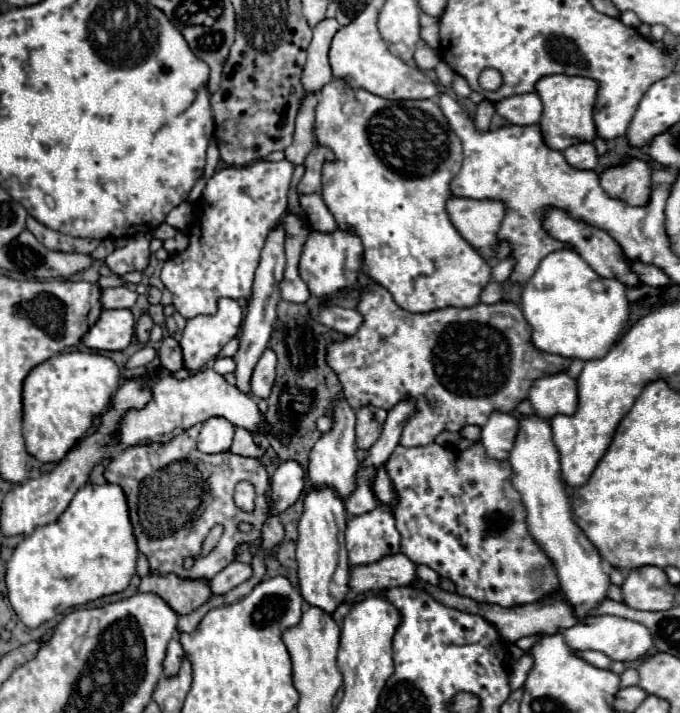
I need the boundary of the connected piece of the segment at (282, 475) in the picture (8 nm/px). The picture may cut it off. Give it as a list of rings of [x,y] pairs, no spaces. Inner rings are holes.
[[[284,461],[278,465],[270,479],[270,515],[280,515],[298,501],[304,489],[304,471],[296,461]]]

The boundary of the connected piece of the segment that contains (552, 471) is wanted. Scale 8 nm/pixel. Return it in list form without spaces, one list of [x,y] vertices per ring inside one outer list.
[[[540,417],[520,419],[520,433],[510,453],[510,465],[514,471],[512,485],[522,495],[528,513],[526,515],[528,531],[552,561],[552,567],[556,569],[560,581],[560,591],[568,601],[568,605],[572,607],[576,619],[584,621],[586,617],[590,617],[592,609],[606,599],[610,577],[602,569],[602,557],[598,549],[588,541],[582,529],[574,523],[570,501],[566,497],[562,475],[560,475],[558,449],[552,441],[552,429],[546,419]]]

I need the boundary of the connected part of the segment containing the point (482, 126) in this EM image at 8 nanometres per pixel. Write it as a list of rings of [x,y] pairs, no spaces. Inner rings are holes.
[[[482,101],[482,103],[478,103],[478,111],[476,111],[476,129],[478,131],[488,131],[488,127],[490,127],[490,119],[492,119],[492,115],[494,115],[494,103],[490,103],[490,101]]]

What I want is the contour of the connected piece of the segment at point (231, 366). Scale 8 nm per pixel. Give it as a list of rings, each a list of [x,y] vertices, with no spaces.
[[[216,357],[212,369],[214,369],[216,373],[220,373],[220,375],[226,375],[226,373],[232,373],[232,371],[236,369],[236,363],[234,363],[234,359],[230,359],[230,357]]]

